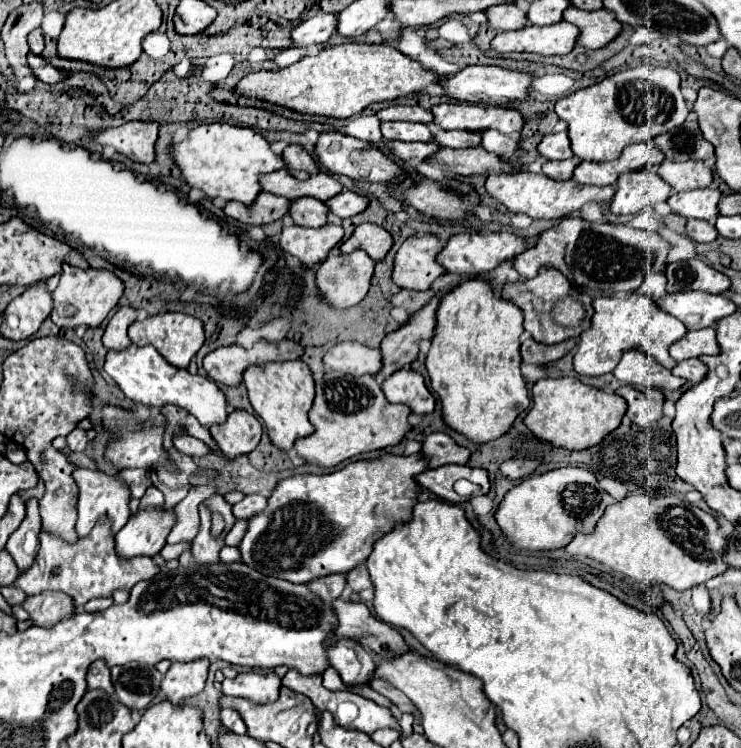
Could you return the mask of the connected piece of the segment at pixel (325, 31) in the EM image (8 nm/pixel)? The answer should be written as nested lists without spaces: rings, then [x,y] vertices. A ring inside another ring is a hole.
[[[319,13],[291,31],[291,39],[295,45],[307,43],[325,43],[335,33],[337,13]]]

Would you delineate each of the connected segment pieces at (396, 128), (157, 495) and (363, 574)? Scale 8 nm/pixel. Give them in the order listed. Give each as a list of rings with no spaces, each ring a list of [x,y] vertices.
[[[389,121],[381,123],[381,133],[385,139],[399,139],[399,141],[431,141],[429,125],[423,123],[403,123],[403,121]]]
[[[151,485],[145,491],[145,495],[141,497],[141,505],[139,507],[141,509],[163,509],[165,507],[165,497],[163,497],[163,493],[157,487]]]
[[[355,567],[353,571],[347,573],[347,585],[353,589],[353,591],[361,591],[365,587],[371,587],[371,579],[369,579],[369,573],[367,573],[367,567]]]

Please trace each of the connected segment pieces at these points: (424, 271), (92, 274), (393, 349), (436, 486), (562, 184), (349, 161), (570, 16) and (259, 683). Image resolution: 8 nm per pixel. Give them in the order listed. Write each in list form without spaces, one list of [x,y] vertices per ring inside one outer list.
[[[433,233],[413,235],[405,239],[395,255],[393,265],[393,283],[401,289],[425,291],[431,283],[443,275],[443,267],[435,263],[435,255],[439,253],[441,243]]]
[[[63,265],[59,287],[53,291],[53,311],[51,319],[55,325],[65,329],[75,329],[77,325],[97,327],[101,321],[109,315],[111,309],[115,309],[123,297],[123,281],[107,269],[77,269],[71,265]]]
[[[435,295],[423,309],[419,309],[403,327],[389,333],[381,341],[381,355],[383,367],[377,373],[377,383],[387,379],[391,373],[409,367],[419,353],[417,341],[431,339],[435,331],[435,311],[439,305],[441,295]]]
[[[443,465],[437,469],[427,469],[421,475],[417,475],[415,481],[419,481],[421,487],[433,491],[449,503],[465,503],[469,501],[469,497],[461,497],[453,489],[453,485],[459,479],[469,479],[471,483],[481,485],[481,493],[487,493],[491,489],[489,473],[485,469],[473,469],[467,465]]]
[[[515,171],[515,173],[491,173],[487,177],[487,193],[501,201],[507,211],[525,213],[533,219],[559,219],[573,211],[579,211],[583,205],[591,201],[611,201],[615,195],[615,187],[593,187],[593,185],[579,185],[575,181],[555,181],[545,177],[543,173],[531,171]]]
[[[337,131],[329,133],[319,133],[319,139],[315,143],[315,155],[317,161],[323,169],[339,175],[347,175],[353,181],[371,181],[371,183],[389,183],[389,181],[399,181],[401,179],[401,167],[393,163],[383,151],[375,149],[367,141],[355,139],[351,135],[343,135]]]
[[[571,5],[567,13],[563,13],[563,19],[579,27],[577,45],[583,49],[605,47],[621,31],[621,23],[615,19],[613,13],[605,9],[583,11]]]
[[[239,673],[223,681],[223,693],[231,697],[249,697],[257,705],[273,703],[279,697],[281,679],[275,673]]]

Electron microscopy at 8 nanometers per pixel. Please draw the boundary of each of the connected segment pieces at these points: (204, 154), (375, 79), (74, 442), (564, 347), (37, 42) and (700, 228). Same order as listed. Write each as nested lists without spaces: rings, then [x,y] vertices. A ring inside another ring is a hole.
[[[231,123],[197,125],[189,131],[187,139],[169,145],[169,155],[181,169],[181,177],[189,187],[203,189],[207,197],[241,201],[245,205],[251,205],[261,191],[257,177],[283,167],[281,157],[271,151],[269,143],[259,133],[255,133],[251,127],[237,127]]]
[[[345,43],[325,47],[317,57],[303,57],[299,63],[285,69],[251,73],[239,81],[237,93],[259,97],[301,113],[345,119],[363,113],[363,109],[367,109],[371,103],[413,97],[429,85],[437,85],[439,79],[441,75],[427,71],[419,61],[387,43]]]
[[[73,429],[69,435],[67,435],[67,449],[69,451],[83,451],[87,447],[87,437],[85,437],[85,431],[83,429]]]
[[[529,337],[521,345],[521,357],[525,363],[545,365],[545,363],[553,363],[553,361],[565,357],[573,345],[575,345],[573,339],[567,339],[567,341],[557,343],[557,345],[543,345],[543,343],[537,343]]]
[[[37,27],[35,31],[31,31],[31,35],[27,35],[27,41],[29,41],[31,53],[41,55],[41,51],[43,51],[43,33],[41,33],[41,27]]]
[[[689,219],[687,221],[687,237],[697,243],[711,243],[717,237],[717,229],[703,219]]]

